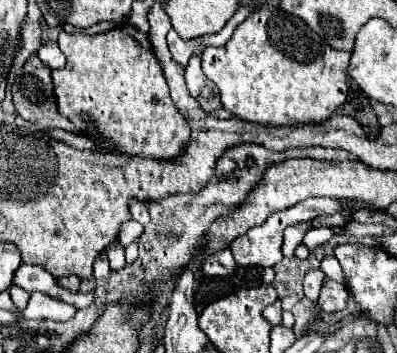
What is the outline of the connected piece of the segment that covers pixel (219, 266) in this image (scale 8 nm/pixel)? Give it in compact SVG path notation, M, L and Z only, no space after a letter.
M229 250L213 254L201 264L201 272L205 276L231 276L235 270L237 270L237 262L233 260Z

